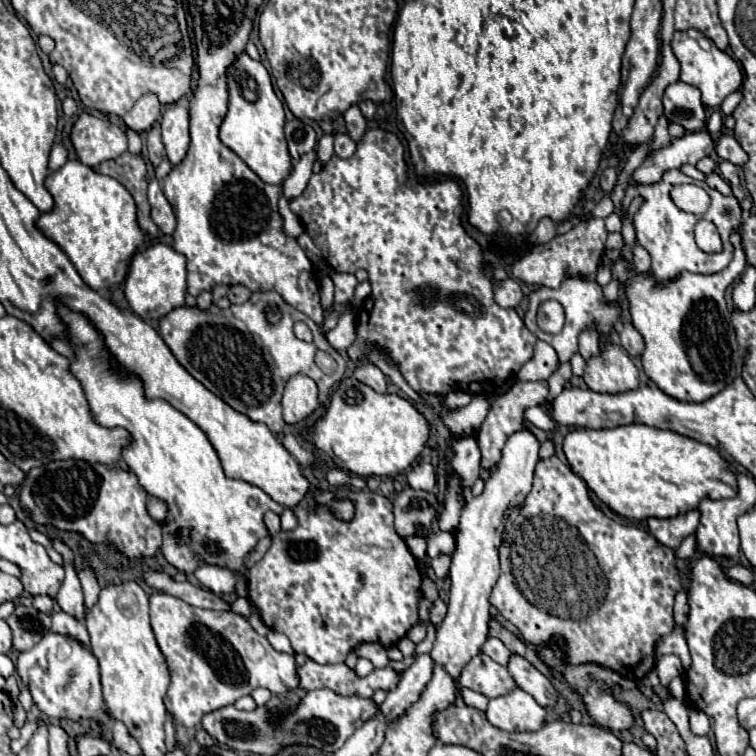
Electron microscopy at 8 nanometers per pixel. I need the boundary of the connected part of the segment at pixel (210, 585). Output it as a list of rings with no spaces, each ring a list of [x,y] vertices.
[[[199,567],[195,571],[197,581],[207,587],[209,591],[215,591],[217,595],[227,595],[235,591],[235,583],[237,583],[237,575],[233,571],[227,571],[223,567]]]

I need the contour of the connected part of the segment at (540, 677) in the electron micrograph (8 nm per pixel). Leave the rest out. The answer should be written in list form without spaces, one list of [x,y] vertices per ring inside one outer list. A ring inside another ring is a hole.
[[[513,655],[509,661],[509,671],[517,681],[517,685],[523,691],[527,691],[541,707],[553,707],[557,703],[559,693],[555,691],[551,681],[539,669],[535,669],[527,659]]]

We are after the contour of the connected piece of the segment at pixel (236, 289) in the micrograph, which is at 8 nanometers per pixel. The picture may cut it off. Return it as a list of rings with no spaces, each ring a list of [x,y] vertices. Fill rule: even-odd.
[[[233,285],[233,287],[229,287],[227,297],[229,297],[231,303],[245,303],[251,297],[251,291],[243,285]]]

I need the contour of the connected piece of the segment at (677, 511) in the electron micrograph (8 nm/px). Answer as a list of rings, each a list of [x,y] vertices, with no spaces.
[[[625,425],[619,429],[577,429],[565,437],[563,451],[569,465],[585,479],[589,489],[615,513],[627,519],[669,519],[683,515],[699,505],[701,499],[727,499],[737,495],[737,471],[711,445],[699,443],[675,431],[663,431],[647,425]]]

